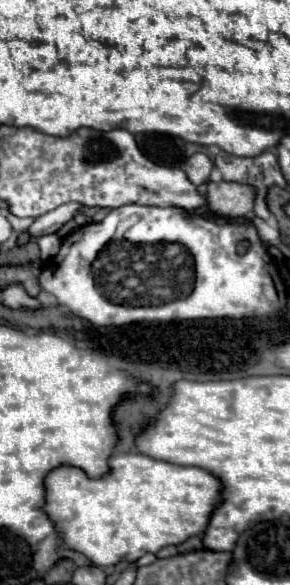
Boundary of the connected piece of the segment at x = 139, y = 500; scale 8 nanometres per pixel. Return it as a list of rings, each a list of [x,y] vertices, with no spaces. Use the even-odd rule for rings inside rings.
[[[115,451],[110,458],[110,472],[104,478],[90,480],[80,468],[60,466],[46,478],[44,510],[54,520],[64,542],[88,556],[96,566],[114,566],[118,562],[136,562],[144,554],[156,554],[166,546],[180,546],[192,536],[206,532],[210,512],[222,500],[222,482],[198,466],[178,466],[164,460],[154,460],[134,451]]]

